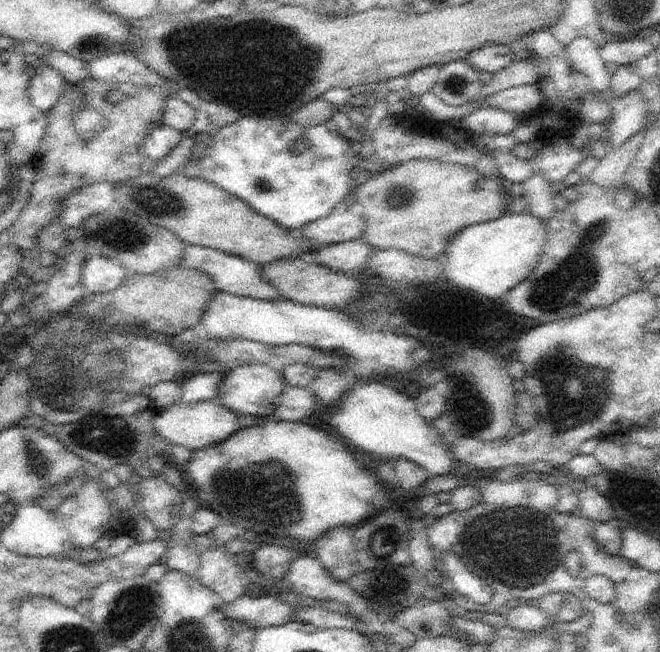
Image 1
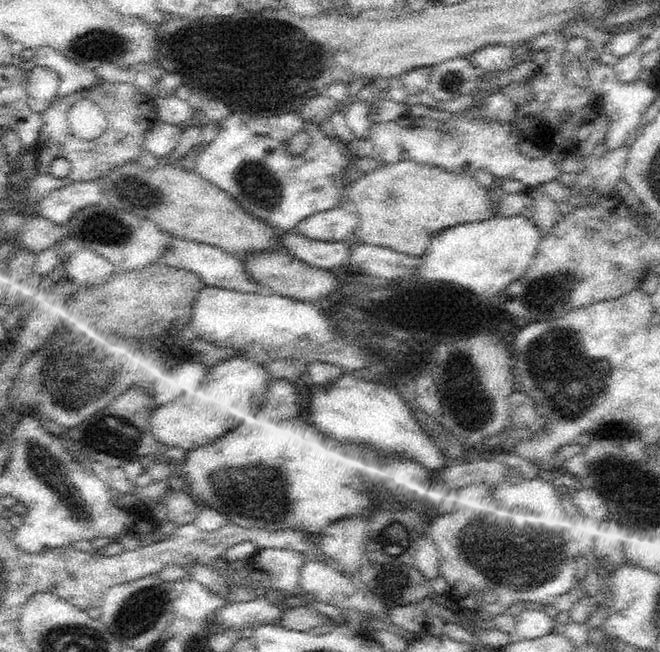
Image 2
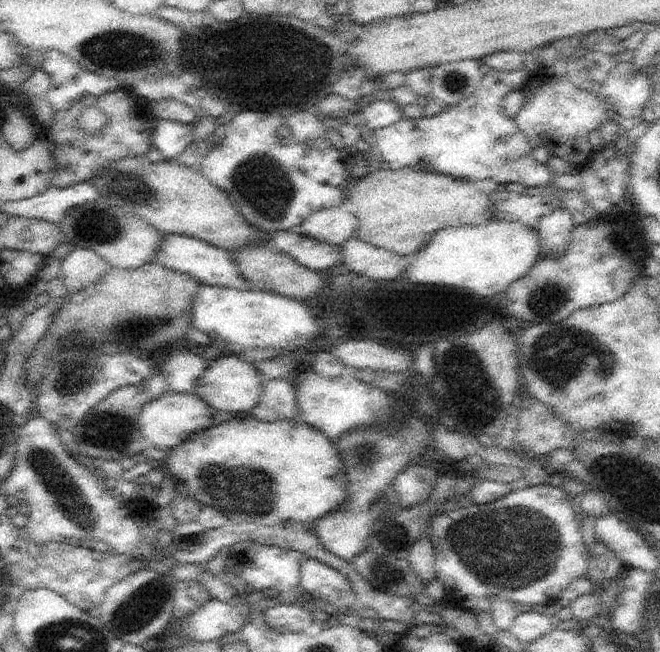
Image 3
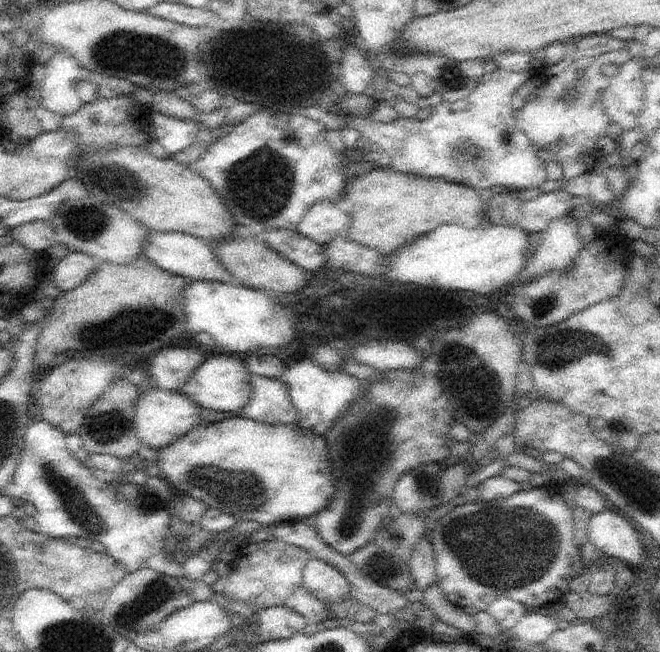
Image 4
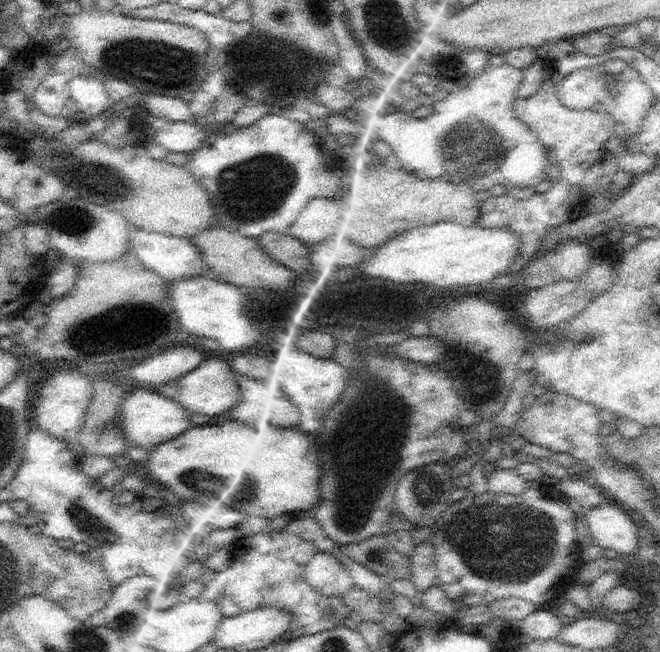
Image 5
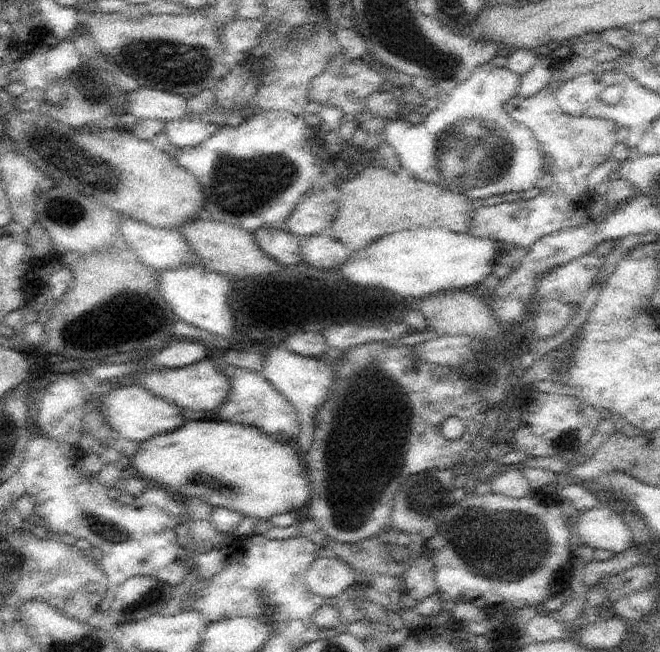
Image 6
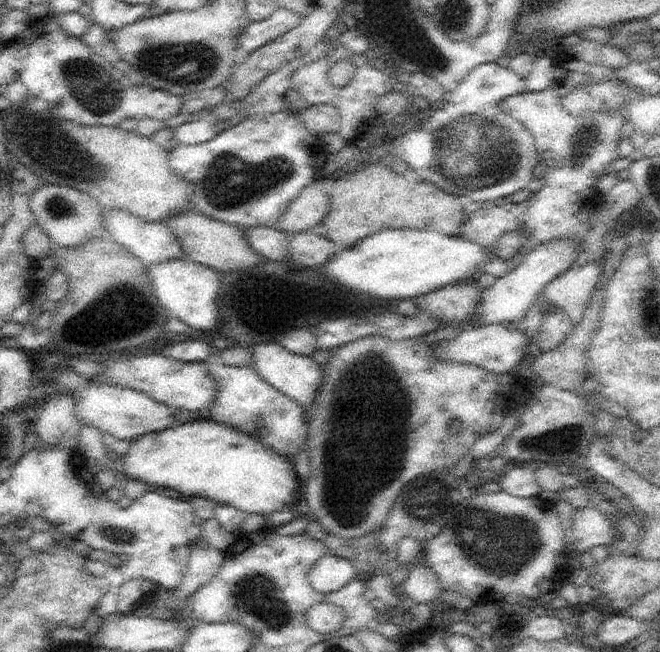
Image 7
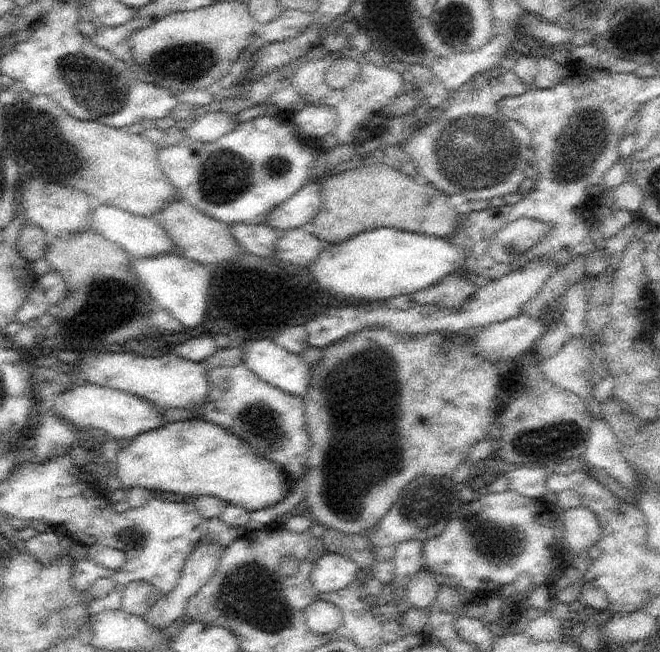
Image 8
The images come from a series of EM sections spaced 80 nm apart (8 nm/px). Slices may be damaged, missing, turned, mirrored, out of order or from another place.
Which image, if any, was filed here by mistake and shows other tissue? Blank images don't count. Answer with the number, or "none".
none

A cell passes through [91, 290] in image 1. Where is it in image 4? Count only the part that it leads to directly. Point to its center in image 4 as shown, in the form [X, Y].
[75, 268]

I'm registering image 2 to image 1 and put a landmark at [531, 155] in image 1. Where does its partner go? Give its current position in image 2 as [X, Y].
[527, 153]

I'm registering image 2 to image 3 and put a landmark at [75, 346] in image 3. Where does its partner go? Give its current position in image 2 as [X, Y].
[80, 347]

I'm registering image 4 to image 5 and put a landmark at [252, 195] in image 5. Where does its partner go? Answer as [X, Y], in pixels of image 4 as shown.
[254, 191]

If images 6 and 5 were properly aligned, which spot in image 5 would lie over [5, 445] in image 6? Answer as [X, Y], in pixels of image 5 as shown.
[3, 449]

